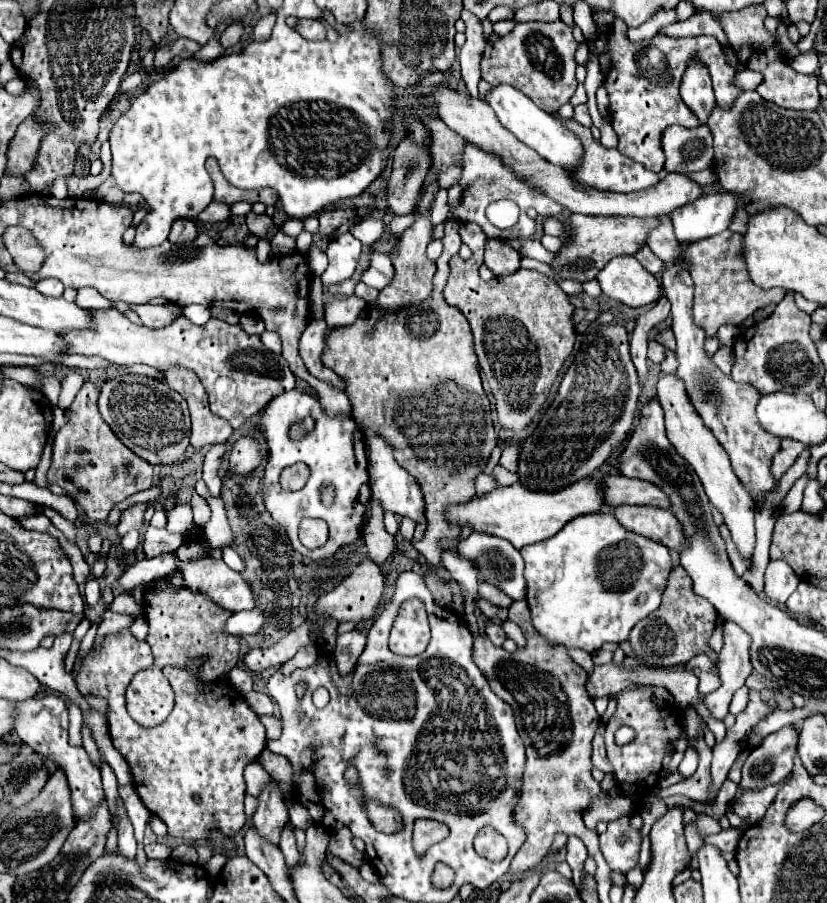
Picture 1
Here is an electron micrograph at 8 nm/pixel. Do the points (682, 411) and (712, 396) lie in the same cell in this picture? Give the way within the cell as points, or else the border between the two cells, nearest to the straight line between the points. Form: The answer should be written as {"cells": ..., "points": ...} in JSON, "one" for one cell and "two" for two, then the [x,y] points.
{"cells":"two","points":[[675,374],[679,380],[683,381],[683,386],[686,388],[687,396],[690,398],[695,412],[698,412],[703,424],[710,429],[715,439]]}

